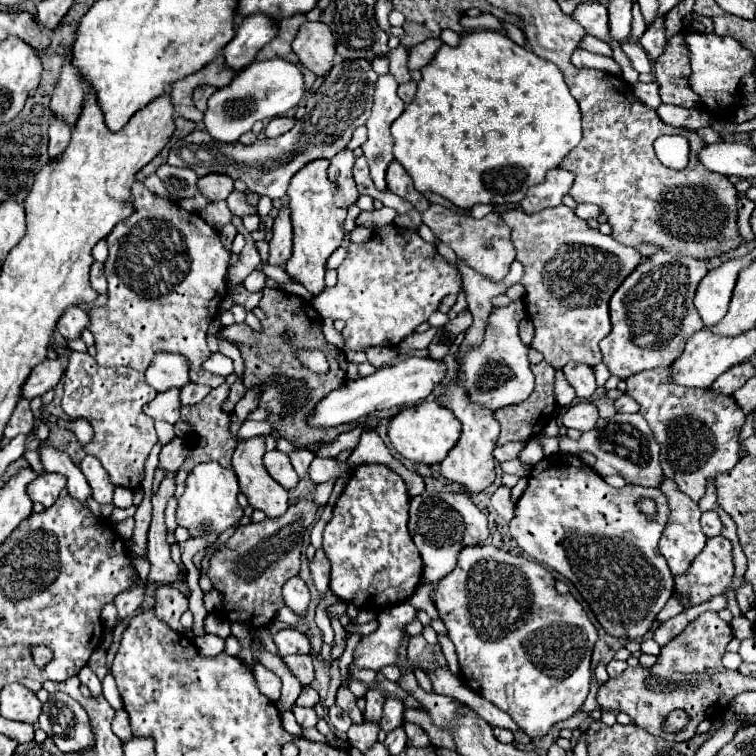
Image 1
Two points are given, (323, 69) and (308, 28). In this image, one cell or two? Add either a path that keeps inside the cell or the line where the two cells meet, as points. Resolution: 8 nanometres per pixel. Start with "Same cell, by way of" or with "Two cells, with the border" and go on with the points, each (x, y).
Same cell, by way of (312, 47)

